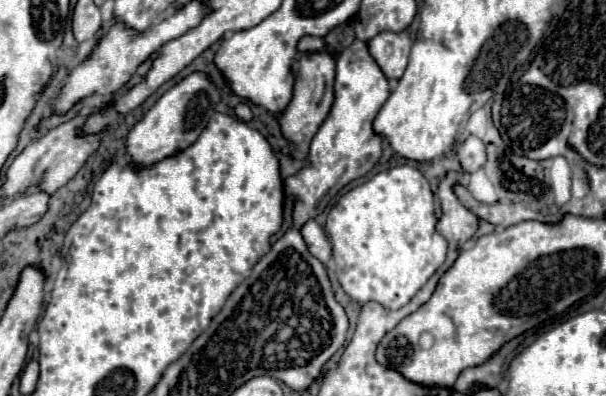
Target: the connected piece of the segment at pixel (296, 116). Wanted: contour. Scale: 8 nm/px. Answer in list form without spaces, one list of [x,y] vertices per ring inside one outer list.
[[[305,53],[297,65],[295,65],[295,85],[293,85],[293,97],[283,113],[277,115],[281,135],[297,145],[299,151],[307,151],[311,145],[313,135],[317,133],[319,125],[329,115],[329,109],[333,105],[333,87],[331,81],[335,81],[335,61],[327,53]]]

